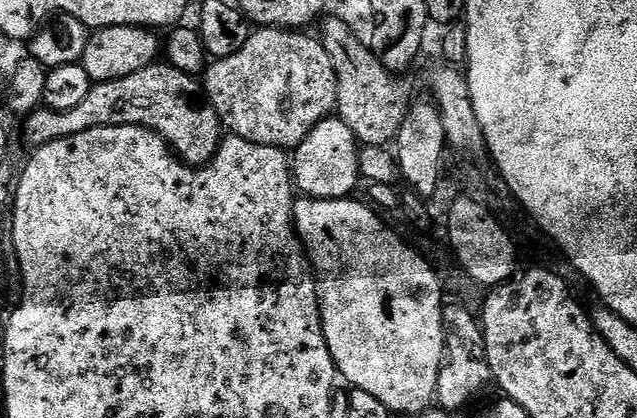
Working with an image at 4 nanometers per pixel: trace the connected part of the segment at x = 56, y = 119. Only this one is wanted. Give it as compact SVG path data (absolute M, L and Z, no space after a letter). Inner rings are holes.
M166 64L146 66L141 72L133 72L133 76L121 80L94 83L89 96L85 96L77 108L40 108L26 115L25 122L27 138L35 148L98 126L143 126L160 134L182 161L196 168L207 165L214 158L225 134L200 79Z

